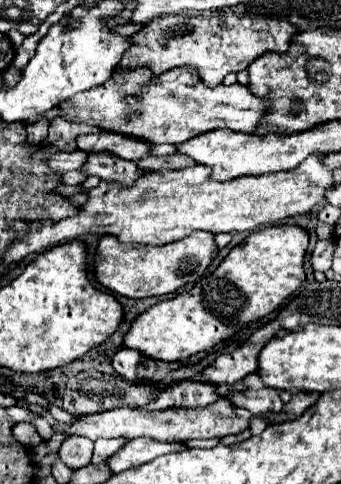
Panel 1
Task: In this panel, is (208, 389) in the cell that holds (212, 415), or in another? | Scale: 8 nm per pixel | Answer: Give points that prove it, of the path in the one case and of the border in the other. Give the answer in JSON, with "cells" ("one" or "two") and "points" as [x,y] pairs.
{"cells":"two","points":[[177,408],[196,409],[197,407],[209,406],[212,405],[214,402],[219,401],[221,397]]}

